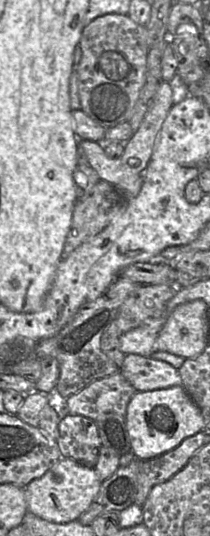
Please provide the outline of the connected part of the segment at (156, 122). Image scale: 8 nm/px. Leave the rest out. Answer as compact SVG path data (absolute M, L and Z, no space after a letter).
M162 81L138 130L125 143L124 153L119 158L110 158L107 156L104 151L104 143L79 140L79 144L87 156L89 165L98 173L101 180L116 185L120 182L121 178L128 178L129 175L142 174L145 171L162 125L172 105L173 97L170 83Z

